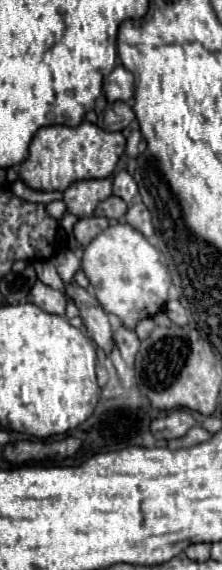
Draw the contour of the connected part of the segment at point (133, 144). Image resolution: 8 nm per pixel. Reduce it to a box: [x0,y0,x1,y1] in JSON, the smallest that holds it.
[127,129,141,157]

